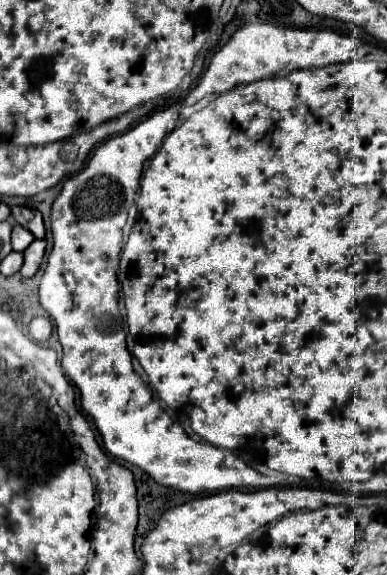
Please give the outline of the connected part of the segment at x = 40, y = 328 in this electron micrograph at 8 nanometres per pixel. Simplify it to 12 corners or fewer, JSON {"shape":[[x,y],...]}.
{"shape":[[44,316],[32,318],[30,336],[46,342],[52,332],[52,322]]}

